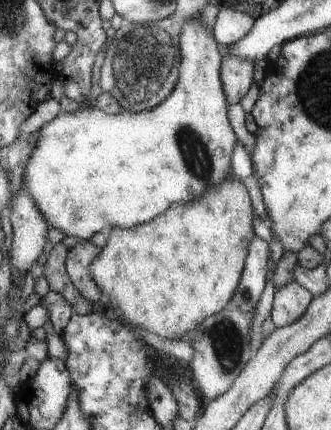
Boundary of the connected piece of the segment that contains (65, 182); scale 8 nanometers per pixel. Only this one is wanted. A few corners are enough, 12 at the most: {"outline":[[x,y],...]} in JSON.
{"outline":[[199,18],[153,110],[41,127],[23,182],[90,240],[232,173],[221,53]]}

